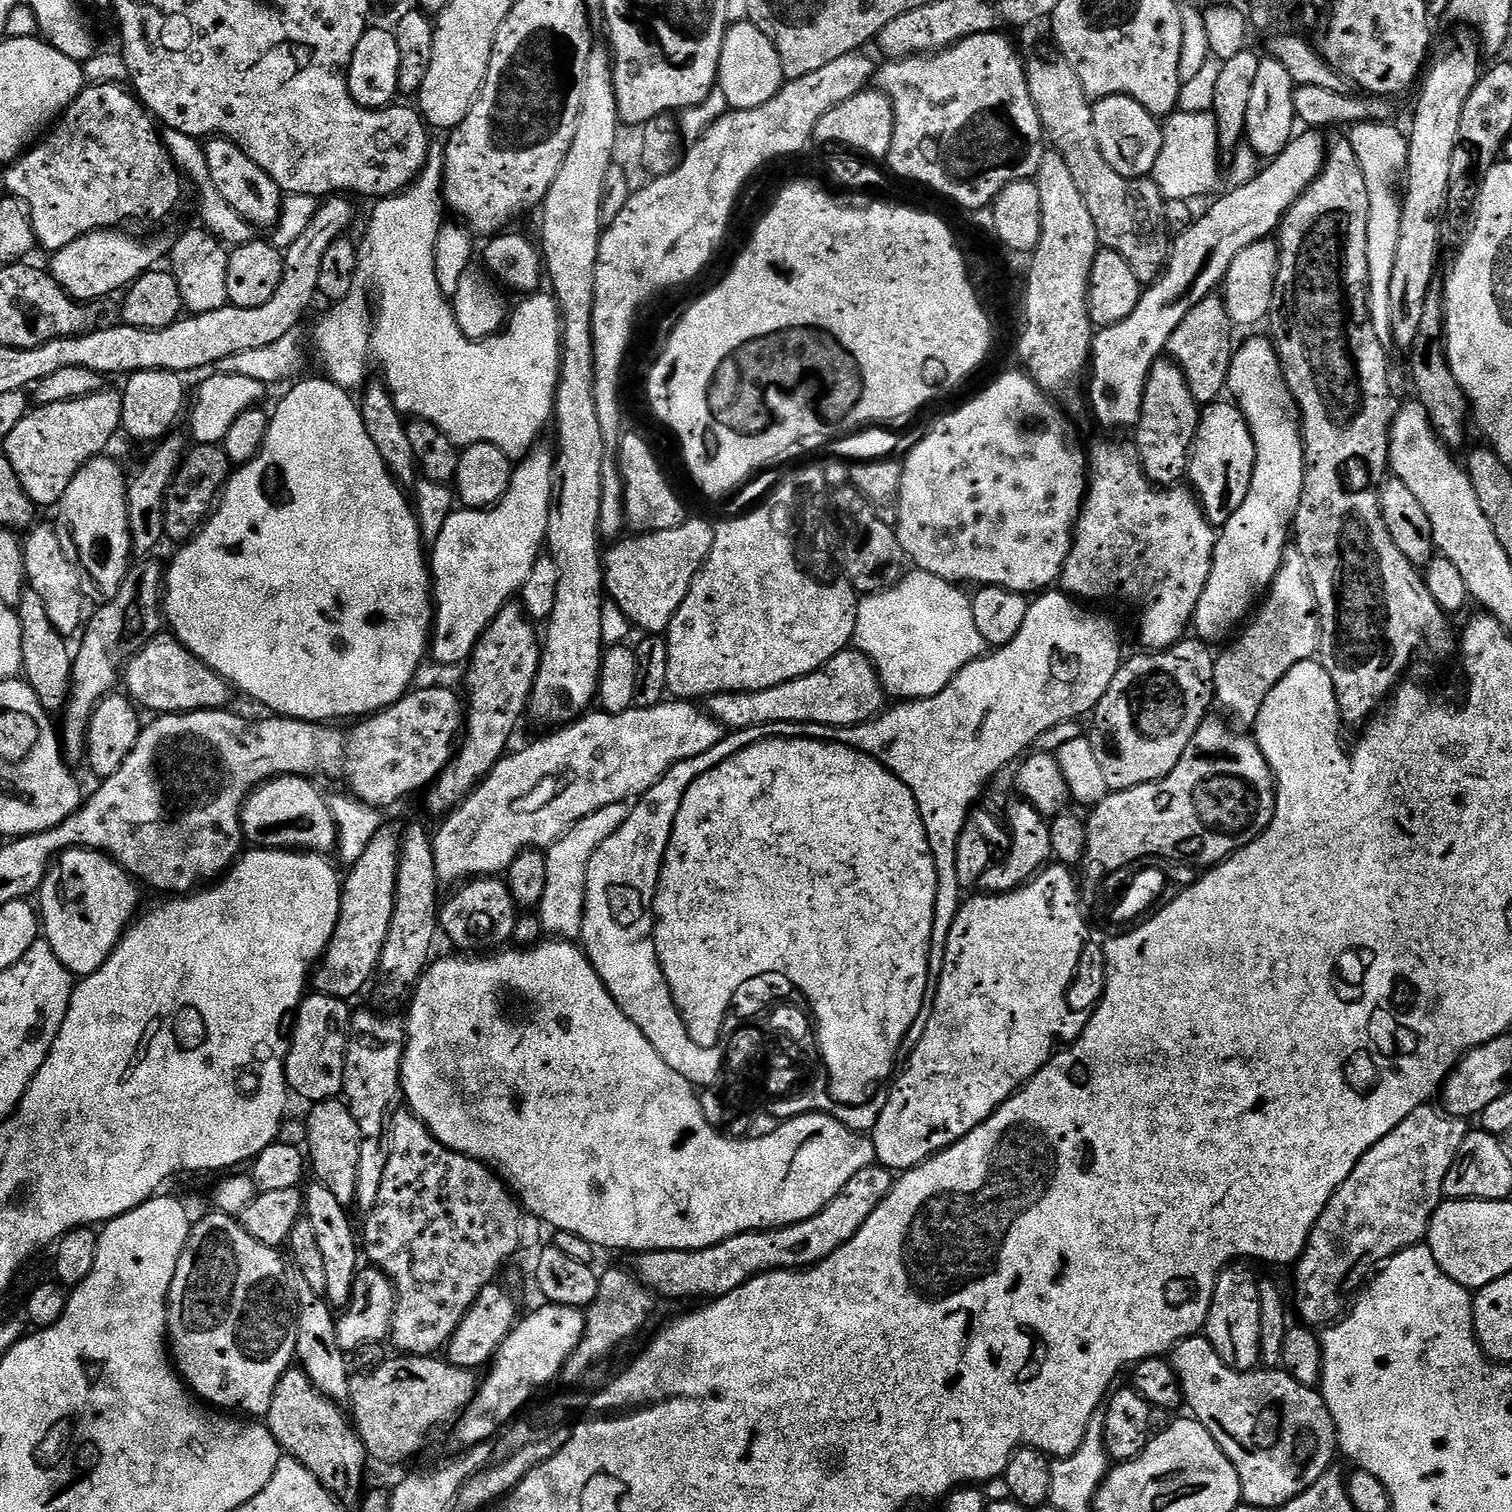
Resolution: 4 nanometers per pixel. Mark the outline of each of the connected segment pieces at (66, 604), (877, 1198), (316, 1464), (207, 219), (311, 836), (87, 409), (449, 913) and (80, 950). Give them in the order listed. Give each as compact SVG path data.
M43 522L37 523L23 537L24 557L26 558L26 574L28 575L28 587L32 588L38 598L42 598L46 606L46 614L50 622L66 638L79 633L86 624L86 612L84 616L84 591L80 585L80 570L77 565L66 558L66 554L60 545L60 533L55 527L53 529Z
M879 1163L871 1164L866 1170L858 1170L842 1190L814 1218L806 1218L785 1228L765 1228L763 1232L738 1234L721 1244L702 1250L674 1250L673 1252L641 1252L635 1257L636 1279L657 1297L669 1296L672 1300L688 1300L691 1296L715 1298L725 1296L738 1286L750 1282L763 1272L790 1272L811 1268L820 1264L834 1250L838 1250L874 1214L874 1210L892 1189L894 1176Z
M293 1366L282 1374L270 1402L266 1423L270 1434L274 1434L280 1443L281 1453L306 1466L306 1470L310 1470L310 1474L314 1474L321 1486L341 1504L359 1505L365 1491L364 1471L370 1465L366 1446L356 1432L349 1413L326 1398L326 1394L314 1386L303 1368Z
M208 182L200 192L200 220L208 227L208 232L204 230L190 230L184 233L174 244L171 245L168 258L172 260L172 273L179 284L179 293L185 302L185 309L191 313L210 313L212 310L221 309L228 303L229 291L226 289L226 270L228 269L227 247L223 247L220 240L225 240L228 246L237 244L247 244L253 239L254 229L251 224L247 224L218 194L216 187Z
M277 776L260 785L240 812L245 837L261 848L331 853L336 848L336 823L331 807L312 784L315 783L303 776Z
M101 390L77 400L41 404L28 411L22 422L18 422L14 430L10 430L10 434L2 442L2 455L10 462L10 466L14 466L14 474L18 474L22 490L26 490L26 494L36 505L56 506L66 494L66 486L74 482L74 474L78 474L83 464L89 464L96 457L103 456L109 451L108 443L115 438L116 431L121 431L121 418L122 395L119 391Z
M491 876L473 878L461 883L456 890L445 904L443 901L438 912L438 924L443 935L445 932L460 947L457 949L461 953L484 954L507 945L513 939L518 909L503 879Z
M71 848L68 852L60 853L58 867L48 869L48 876L39 890L38 915L42 921L43 939L47 940L58 962L62 962L62 966L66 966L73 977L83 978L94 974L107 962L138 915L136 907L140 904L139 890L137 881L103 852L94 852L91 848Z

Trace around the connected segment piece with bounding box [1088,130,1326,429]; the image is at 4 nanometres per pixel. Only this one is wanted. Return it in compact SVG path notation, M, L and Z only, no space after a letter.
M1304 130L1301 136L1300 133L1293 135L1292 141L1277 156L1271 157L1252 181L1233 187L1230 190L1232 192L1214 201L1212 209L1205 216L1197 215L1191 226L1172 240L1174 242L1170 244L1166 256L1166 267L1141 291L1138 306L1134 306L1132 313L1122 322L1111 324L1109 328L1100 328L1093 335L1090 357L1092 385L1088 388L1088 396L1092 399L1092 412L1098 423L1110 428L1128 429L1139 424L1148 371L1156 360L1165 355L1170 334L1178 330L1182 318L1186 318L1186 314L1190 314L1198 302L1213 295L1223 285L1224 275L1230 270L1230 262L1234 262L1234 258L1238 258L1246 246L1269 239L1279 229L1290 206L1294 206L1294 202L1298 202L1298 198L1302 198L1302 194L1319 178L1326 159L1326 140L1320 136L1323 135L1316 130Z

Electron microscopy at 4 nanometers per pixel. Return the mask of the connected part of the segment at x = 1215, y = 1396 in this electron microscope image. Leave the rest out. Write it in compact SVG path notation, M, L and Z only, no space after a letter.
M1203 1334L1181 1340L1170 1353L1170 1363L1180 1379L1184 1404L1192 1411L1189 1412L1191 1419L1206 1426L1210 1438L1214 1438L1226 1458L1230 1458L1240 1479L1243 1503L1252 1504L1258 1510L1274 1510L1298 1498L1298 1494L1314 1486L1314 1482L1333 1467L1335 1460L1332 1459L1338 1456L1336 1423L1315 1387L1303 1385L1285 1370L1234 1370L1218 1358L1218 1350L1210 1346L1208 1337Z

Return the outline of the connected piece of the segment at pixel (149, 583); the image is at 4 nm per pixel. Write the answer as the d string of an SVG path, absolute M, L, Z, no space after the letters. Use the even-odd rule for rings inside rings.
M156 558L145 559L141 564L144 564L141 568L136 566L129 571L118 594L109 604L99 605L93 616L91 613L83 629L84 641L72 662L72 693L68 695L68 703L62 713L62 748L69 761L85 759L89 720L100 701L116 688L115 684L121 683L122 669L128 661L140 652L148 641L161 635L165 627L162 607L165 565L160 565Z

